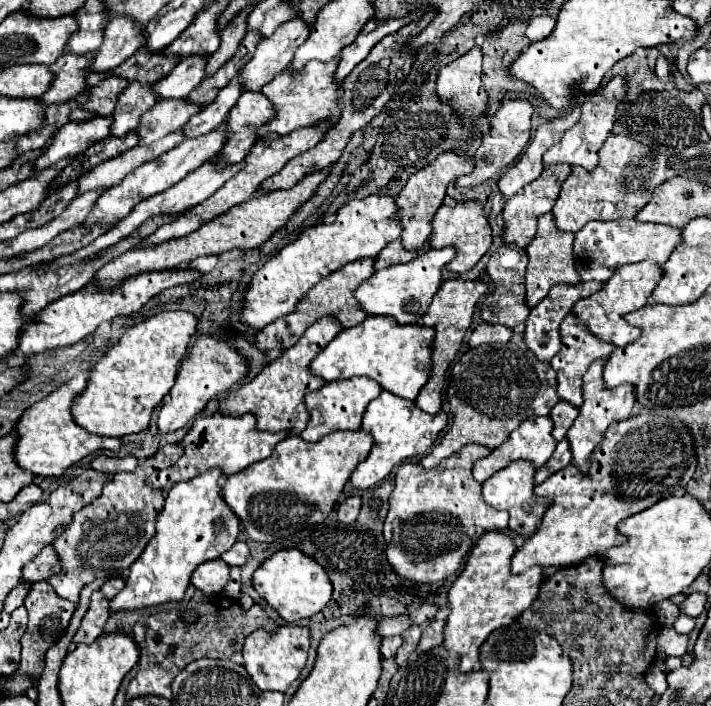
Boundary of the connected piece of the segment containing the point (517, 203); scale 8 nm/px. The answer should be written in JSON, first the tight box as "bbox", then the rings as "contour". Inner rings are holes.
{"bbox":[501,163,571,249],"contour":[[[557,163],[551,165],[549,169],[545,169],[535,181],[531,181],[529,185],[525,185],[519,193],[515,193],[503,207],[503,233],[501,233],[501,241],[503,245],[515,245],[519,249],[525,249],[529,245],[529,241],[535,237],[535,229],[537,229],[537,215],[549,213],[553,209],[553,203],[559,195],[561,183],[567,179],[567,175],[571,173],[569,165]]]}

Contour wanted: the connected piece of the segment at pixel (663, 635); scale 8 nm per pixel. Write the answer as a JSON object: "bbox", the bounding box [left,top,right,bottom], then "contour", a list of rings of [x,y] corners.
{"bbox":[657,627,687,657],"contour":[[[663,627],[657,635],[657,653],[665,653],[667,657],[681,657],[687,651],[687,635],[677,635],[675,629]]]}

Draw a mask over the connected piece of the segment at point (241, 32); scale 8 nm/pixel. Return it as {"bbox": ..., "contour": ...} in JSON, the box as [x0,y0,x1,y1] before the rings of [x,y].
{"bbox":[205,9,251,75],"contour":[[[243,9],[243,11],[223,29],[219,49],[217,49],[213,55],[209,55],[209,59],[207,59],[207,65],[205,65],[205,73],[207,73],[207,75],[213,75],[217,69],[221,69],[221,65],[225,65],[225,61],[229,61],[229,59],[235,55],[241,39],[245,37],[245,27],[247,27],[247,15],[249,15],[249,13],[251,13],[251,9]]]}

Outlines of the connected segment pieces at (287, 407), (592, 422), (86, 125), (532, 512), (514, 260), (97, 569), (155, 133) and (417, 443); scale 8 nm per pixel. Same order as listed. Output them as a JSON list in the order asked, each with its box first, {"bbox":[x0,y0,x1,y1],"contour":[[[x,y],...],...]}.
[{"bbox":[219,317,341,435],"contour":[[[323,317],[321,321],[313,323],[293,347],[283,351],[283,355],[279,359],[265,365],[263,371],[255,379],[251,379],[249,383],[241,383],[237,387],[237,399],[233,393],[229,397],[225,397],[219,405],[219,411],[223,415],[253,413],[257,417],[259,431],[269,431],[269,433],[287,431],[289,435],[299,435],[309,421],[309,413],[303,405],[303,397],[311,391],[317,391],[323,385],[323,381],[319,377],[313,377],[309,373],[309,363],[339,331],[341,331],[341,327],[337,325],[337,321],[333,317]]]},{"bbox":[567,361,635,471],"contour":[[[597,361],[583,375],[583,405],[579,407],[579,417],[573,421],[573,425],[567,433],[567,441],[569,441],[571,453],[573,453],[573,465],[581,471],[585,471],[589,467],[589,455],[601,443],[607,427],[615,421],[629,419],[633,415],[633,409],[635,409],[633,387],[631,385],[619,385],[615,389],[607,389],[603,385],[601,373],[603,373],[603,363]]]},{"bbox":[35,117,113,171],"contour":[[[95,117],[81,123],[67,123],[49,139],[45,151],[35,161],[35,171],[43,171],[61,159],[77,157],[93,143],[109,137],[109,123],[113,117]]]},{"bbox":[483,461,547,537],"contour":[[[515,461],[513,465],[497,471],[493,477],[489,477],[489,481],[483,483],[483,501],[493,509],[507,511],[511,515],[509,529],[521,537],[531,537],[537,531],[537,527],[541,525],[541,517],[547,509],[547,503],[543,499],[533,497],[533,473],[535,467],[529,461]]]},{"bbox":[479,247,529,329],"contour":[[[501,247],[489,257],[485,271],[487,271],[487,277],[489,277],[491,285],[495,287],[495,291],[491,295],[487,295],[487,299],[479,307],[481,319],[485,323],[503,323],[505,327],[511,327],[511,329],[525,323],[525,319],[529,315],[529,307],[525,305],[525,267],[527,267],[527,253],[519,251],[519,249]]]},{"bbox":[47,445,183,605],"contour":[[[165,445],[153,457],[141,461],[131,473],[117,473],[109,483],[105,483],[103,493],[85,509],[73,515],[73,521],[65,531],[53,541],[53,547],[61,561],[61,571],[49,577],[47,583],[57,591],[59,597],[77,605],[81,589],[95,581],[107,579],[119,571],[129,571],[131,563],[143,553],[151,537],[155,535],[155,515],[161,511],[165,497],[163,491],[145,485],[145,479],[153,471],[171,467],[183,449],[179,445]]]},{"bbox":[135,99,201,145],"contour":[[[163,99],[157,101],[149,111],[141,115],[141,121],[135,129],[139,135],[139,145],[151,145],[159,141],[161,137],[175,133],[189,121],[197,111],[201,111],[197,105],[187,103],[185,99]]]},{"bbox":[349,391,447,489],"contour":[[[383,391],[377,399],[373,399],[367,405],[367,411],[363,413],[361,429],[373,437],[373,449],[371,449],[369,457],[355,467],[349,483],[355,489],[373,487],[381,479],[385,479],[391,473],[391,469],[395,465],[399,465],[401,461],[405,461],[413,455],[415,457],[425,455],[431,449],[431,445],[435,443],[439,431],[445,425],[447,425],[447,415],[443,411],[437,413],[437,415],[427,415],[425,411],[417,409],[413,401],[405,401],[401,397],[395,397],[389,391]]]}]

